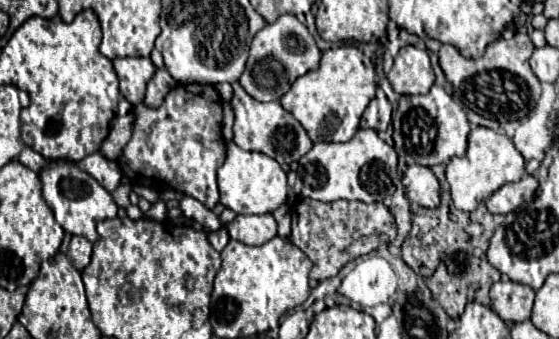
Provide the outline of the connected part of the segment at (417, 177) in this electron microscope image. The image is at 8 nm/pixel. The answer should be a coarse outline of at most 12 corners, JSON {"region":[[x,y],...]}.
{"region":[[410,165],[406,197],[426,209],[440,203],[440,183],[430,167]]}

